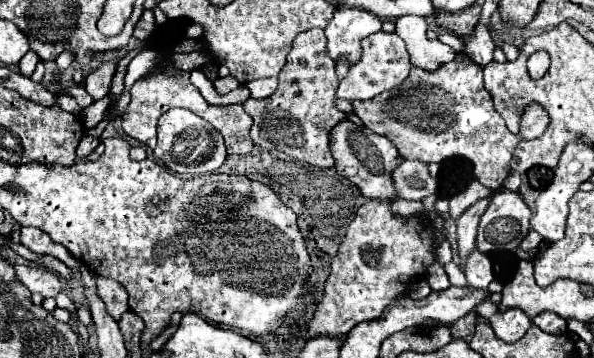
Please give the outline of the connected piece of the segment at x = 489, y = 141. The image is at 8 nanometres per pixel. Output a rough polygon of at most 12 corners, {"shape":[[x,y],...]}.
{"shape":[[462,52],[354,100],[404,160],[462,156],[490,190],[516,144],[542,136],[530,102],[512,134]]}

